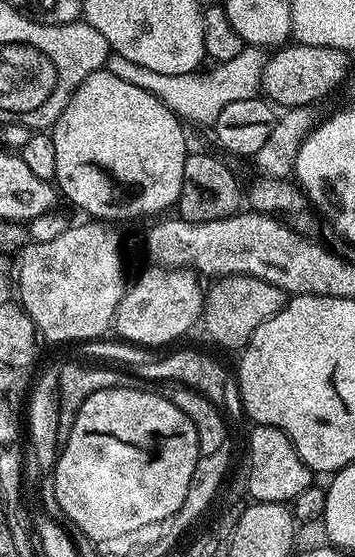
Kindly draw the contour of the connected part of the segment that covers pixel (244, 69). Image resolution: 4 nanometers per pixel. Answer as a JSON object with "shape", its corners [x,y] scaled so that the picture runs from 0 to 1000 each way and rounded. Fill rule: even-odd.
{"shape":[[[685,83],[682,93],[654,110],[594,118],[580,142],[558,142],[549,131],[515,135],[454,135],[428,124],[406,124],[406,117],[383,117],[383,110],[361,110],[361,102],[338,102],[313,97],[299,108],[296,126],[310,127],[338,145],[372,145],[383,160],[406,160],[465,185],[473,196],[485,196],[493,206],[513,217],[538,214],[546,221],[580,221],[597,224],[608,210],[620,210],[639,189],[654,181],[687,181],[718,176],[738,160],[738,126],[752,110],[741,86]]]}

